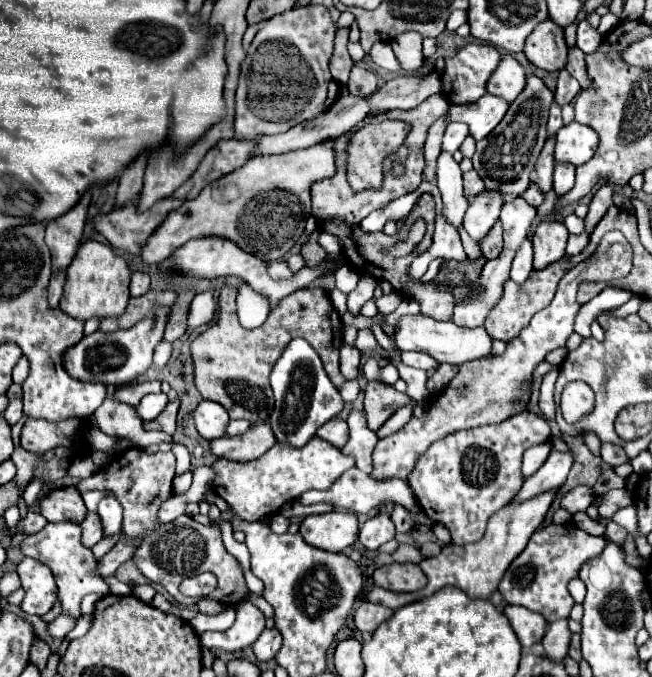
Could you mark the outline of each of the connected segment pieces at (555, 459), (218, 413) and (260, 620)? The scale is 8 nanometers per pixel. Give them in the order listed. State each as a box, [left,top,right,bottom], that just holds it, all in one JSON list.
[[515,453,573,501],[193,401,229,439],[201,601,265,651]]

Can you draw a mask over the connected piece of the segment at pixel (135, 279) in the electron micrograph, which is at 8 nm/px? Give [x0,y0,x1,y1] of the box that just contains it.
[129,271,149,297]

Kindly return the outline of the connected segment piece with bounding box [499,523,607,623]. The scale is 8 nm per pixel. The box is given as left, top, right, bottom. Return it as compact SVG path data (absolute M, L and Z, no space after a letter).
M573 523L547 525L533 533L523 553L509 565L503 579L499 581L499 591L509 605L521 605L531 611L541 613L549 623L569 617L573 607L573 597L567 591L567 583L579 575L579 569L591 557L597 557L607 545L605 537L591 535Z

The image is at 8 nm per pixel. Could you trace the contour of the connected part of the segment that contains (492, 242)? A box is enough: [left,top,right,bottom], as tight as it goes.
[479,221,503,259]

